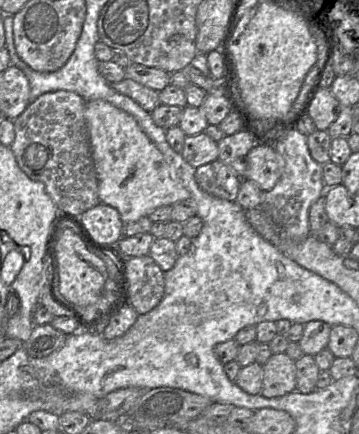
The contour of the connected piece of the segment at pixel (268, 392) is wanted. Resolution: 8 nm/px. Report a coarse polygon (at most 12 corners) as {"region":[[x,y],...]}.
{"region":[[273,354],[263,367],[261,395],[296,391],[295,361]]}

